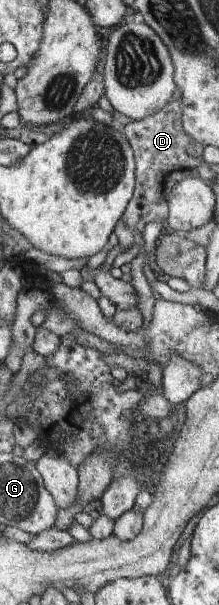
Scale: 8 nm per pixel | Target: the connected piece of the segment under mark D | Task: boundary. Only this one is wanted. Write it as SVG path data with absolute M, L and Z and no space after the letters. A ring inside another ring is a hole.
M181 100L168 101L158 112L124 126L117 126L132 149L135 162L135 183L132 196L120 220L131 230L134 237L140 237L146 223L158 220L166 225L168 199L173 186L186 177L198 177L196 167L202 158L191 156L186 151L188 144L196 143L181 127Z

